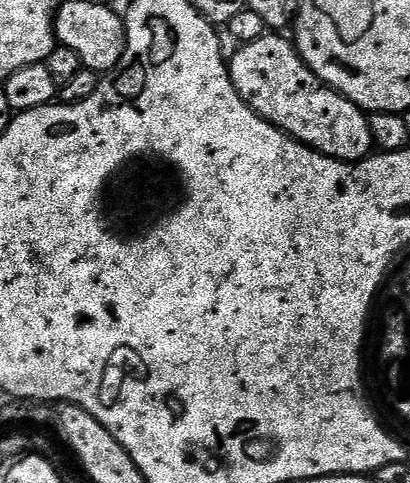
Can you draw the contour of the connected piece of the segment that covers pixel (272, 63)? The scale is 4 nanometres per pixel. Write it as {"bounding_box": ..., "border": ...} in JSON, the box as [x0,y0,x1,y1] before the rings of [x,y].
{"bounding_box":[228,34,374,162],"border":[[[261,34],[257,40],[240,44],[237,52],[230,56],[228,74],[238,94],[263,120],[268,120],[307,148],[335,160],[355,162],[364,159],[374,148],[364,109],[321,84],[304,65],[295,43],[282,37],[280,34]]]}

